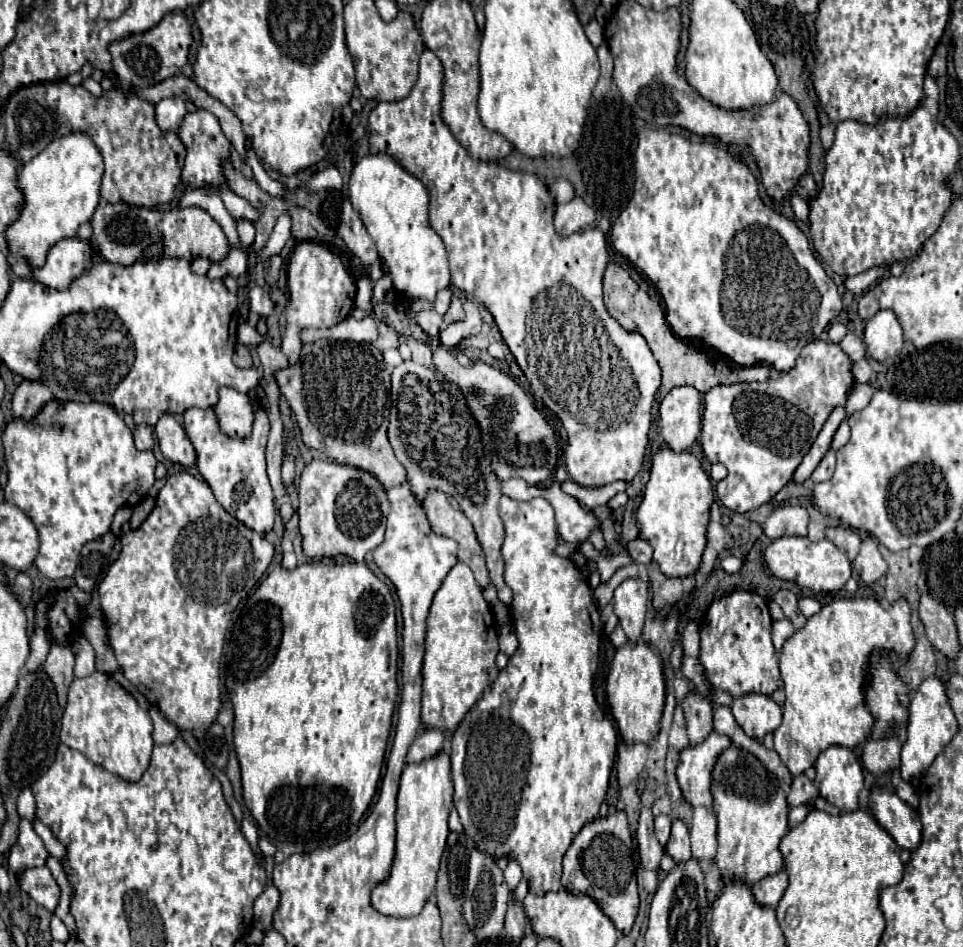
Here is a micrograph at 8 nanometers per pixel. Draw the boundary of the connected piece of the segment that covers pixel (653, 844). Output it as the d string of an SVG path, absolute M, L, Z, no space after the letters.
M649 807L641 809L635 837L637 837L637 843L639 843L641 865L647 867L647 869L657 871L661 855L663 855L663 849L661 849L661 845L657 843L657 839L653 835L653 813L651 813Z

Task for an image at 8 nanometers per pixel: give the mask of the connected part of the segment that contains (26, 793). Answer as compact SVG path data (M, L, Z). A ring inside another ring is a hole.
M23 789L19 793L17 811L19 811L19 817L27 817L29 821L35 817L35 799L33 799L33 793L29 789Z

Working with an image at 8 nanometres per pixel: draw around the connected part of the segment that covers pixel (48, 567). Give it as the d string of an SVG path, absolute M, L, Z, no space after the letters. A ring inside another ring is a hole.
M51 399L31 421L13 417L5 425L1 441L7 465L5 499L33 519L41 541L35 567L49 579L73 577L81 547L105 535L115 511L121 507L135 507L155 483L155 455L135 449L131 429L123 423L123 417L105 403L65 403Z

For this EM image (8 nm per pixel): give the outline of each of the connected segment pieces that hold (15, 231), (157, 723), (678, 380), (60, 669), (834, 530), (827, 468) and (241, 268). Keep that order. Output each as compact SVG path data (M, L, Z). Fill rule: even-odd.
M73 131L57 137L23 165L19 171L19 187L25 195L25 205L19 219L7 227L9 253L29 263L13 263L13 275L19 279L31 277L33 267L45 263L47 249L65 237L75 237L79 225L89 223L95 207L99 205L99 191L103 179L103 159L97 145L85 135L85 131Z
M151 707L149 709L149 715L151 715L151 719L153 719L153 741L155 741L155 745L165 745L165 743L173 743L173 739L177 737L177 733L179 733L179 729L171 723L171 721L167 721L161 713L159 713L159 709L157 707Z
M609 263L605 267L603 275L603 295L605 295L605 307L613 319L625 327L625 331L637 331L647 339L647 345L657 359L661 367L661 387L659 387L658 396L655 401L660 401L667 391L671 391L677 385L693 385L701 393L707 393L709 389L717 385L729 385L729 383L741 383L741 381L765 381L769 377L769 369L765 365L753 365L753 367L741 367L735 363L729 363L727 357L713 357L713 347L705 343L689 343L691 339L681 339L677 337L665 319L665 309L661 303L653 301L645 291L639 289L639 285L631 279L631 275L621 269L617 263Z
M51 643L51 651L43 663L43 671L45 671L45 675L49 675L49 679L53 679L57 699L63 707L65 699L67 699L69 683L75 677L73 675L73 653L69 651L69 647L63 643Z
M837 525L837 527L825 527L825 537L829 541L833 541L847 557L849 561L853 561L859 553L859 545L861 545L861 537L857 535L855 529L845 527L845 525Z
M829 449L827 455L823 457L823 461L819 463L819 467L813 471L811 481L813 483L823 483L825 479L831 479L833 477L833 471L835 471L835 451Z
M229 247L229 253L225 259L217 261L211 265L209 269L209 277L211 279L223 279L225 275L233 275L233 277L239 277L247 271L249 263L247 263L247 253L243 253L241 249L237 247Z

